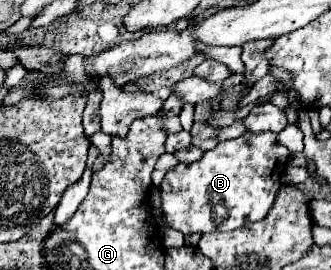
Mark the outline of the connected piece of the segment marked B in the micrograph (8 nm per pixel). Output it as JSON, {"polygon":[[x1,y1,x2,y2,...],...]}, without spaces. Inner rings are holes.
{"polygon":[[245,131,237,139,219,143,197,163,179,163,161,183,161,211,169,227,183,235,205,235,207,231,233,231,243,227,243,223,263,219,275,203,275,195,281,187,281,171,289,163,289,155,291,153,277,143,275,133]]}

